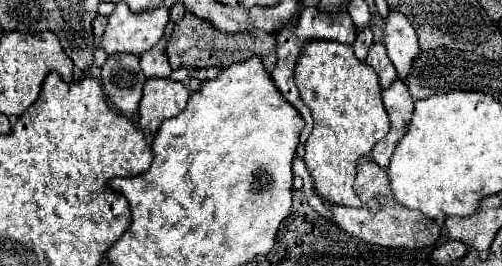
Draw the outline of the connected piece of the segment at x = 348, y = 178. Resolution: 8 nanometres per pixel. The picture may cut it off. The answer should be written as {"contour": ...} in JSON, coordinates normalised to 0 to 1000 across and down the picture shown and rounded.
{"contour":[[[614,147],[586,252],[586,305],[625,440],[625,485],[606,545],[606,613],[625,673],[629,726],[645,741],[645,756],[713,778],[717,748],[701,711],[709,605],[717,583],[733,590],[745,538],[777,485],[749,267],[733,252],[729,229],[709,222],[701,169]]]}

